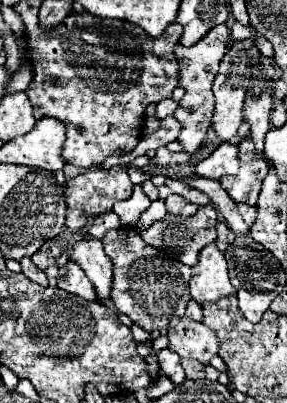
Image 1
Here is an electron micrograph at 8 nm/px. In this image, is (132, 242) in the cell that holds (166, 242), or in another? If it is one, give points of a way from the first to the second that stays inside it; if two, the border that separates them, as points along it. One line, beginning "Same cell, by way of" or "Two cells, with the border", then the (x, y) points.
Two cells, with the border (143, 233), (146, 243), (157, 247), (168, 257), (177, 259), (192, 268)

